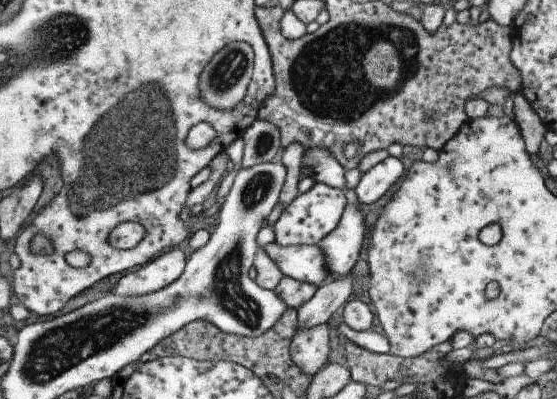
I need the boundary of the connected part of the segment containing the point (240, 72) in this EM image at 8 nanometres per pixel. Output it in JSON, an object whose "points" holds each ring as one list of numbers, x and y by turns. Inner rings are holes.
{"points":[[229,42,218,51,200,75,200,98,219,111,233,109,245,97,251,78,255,76,255,55,247,42]]}

